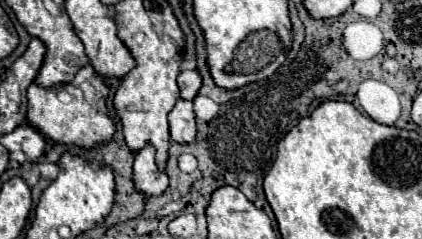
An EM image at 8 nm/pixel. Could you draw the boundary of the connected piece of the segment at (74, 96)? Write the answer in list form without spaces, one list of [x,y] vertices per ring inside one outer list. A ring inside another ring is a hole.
[[[90,65],[82,67],[72,83],[62,83],[54,87],[28,87],[28,111],[26,111],[26,123],[32,125],[36,131],[40,131],[46,139],[46,143],[56,145],[76,145],[82,149],[92,149],[96,145],[104,145],[104,141],[110,141],[116,127],[114,121],[106,113],[106,97],[108,87],[104,85],[102,77],[94,73]],[[90,85],[94,91],[84,91],[84,87]]]

